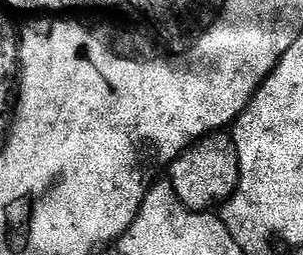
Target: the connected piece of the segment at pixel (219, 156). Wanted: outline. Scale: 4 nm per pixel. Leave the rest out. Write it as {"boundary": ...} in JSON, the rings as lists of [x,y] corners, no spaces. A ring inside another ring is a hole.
{"boundary":[[[222,135],[203,139],[182,154],[168,170],[168,180],[174,184],[178,198],[194,213],[210,213],[219,205],[225,206],[238,189],[240,163],[233,140]]]}

